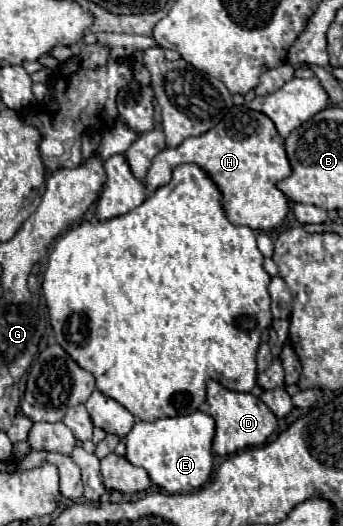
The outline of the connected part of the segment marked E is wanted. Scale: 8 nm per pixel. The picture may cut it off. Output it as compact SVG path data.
M195 411L191 415L167 417L155 423L137 421L125 437L127 459L133 465L147 469L151 481L169 493L189 493L203 487L213 471L213 437L215 421L211 415Z

